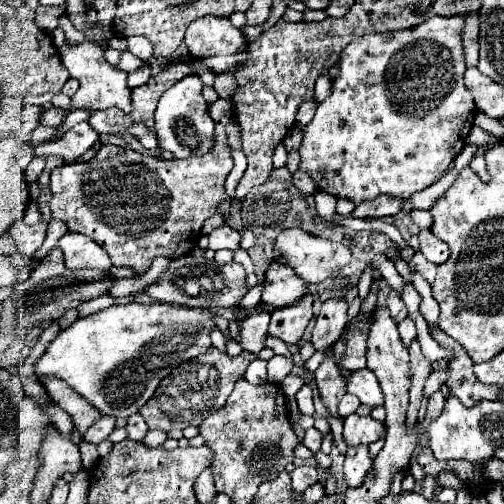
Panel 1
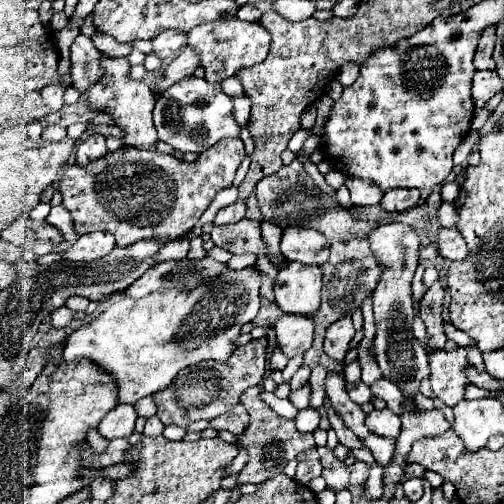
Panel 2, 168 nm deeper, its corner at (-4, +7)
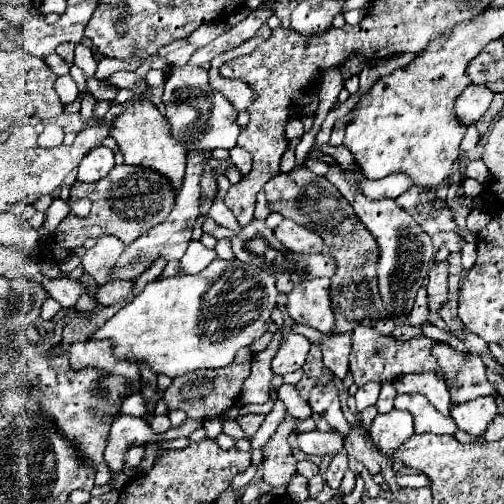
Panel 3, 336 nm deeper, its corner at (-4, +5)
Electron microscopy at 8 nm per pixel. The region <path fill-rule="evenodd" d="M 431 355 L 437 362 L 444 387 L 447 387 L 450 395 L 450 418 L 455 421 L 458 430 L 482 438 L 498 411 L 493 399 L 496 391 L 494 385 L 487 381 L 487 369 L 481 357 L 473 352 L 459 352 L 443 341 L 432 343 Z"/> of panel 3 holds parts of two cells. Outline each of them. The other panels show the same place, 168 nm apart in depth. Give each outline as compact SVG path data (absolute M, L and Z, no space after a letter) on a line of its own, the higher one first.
M434 341L431 355L437 362L444 387L447 387L451 407L496 394L494 385L487 381L487 369L477 354L465 354L447 342Z
M491 396L474 398L465 404L450 407L450 418L455 421L458 430L473 437L482 438L497 414L497 404Z

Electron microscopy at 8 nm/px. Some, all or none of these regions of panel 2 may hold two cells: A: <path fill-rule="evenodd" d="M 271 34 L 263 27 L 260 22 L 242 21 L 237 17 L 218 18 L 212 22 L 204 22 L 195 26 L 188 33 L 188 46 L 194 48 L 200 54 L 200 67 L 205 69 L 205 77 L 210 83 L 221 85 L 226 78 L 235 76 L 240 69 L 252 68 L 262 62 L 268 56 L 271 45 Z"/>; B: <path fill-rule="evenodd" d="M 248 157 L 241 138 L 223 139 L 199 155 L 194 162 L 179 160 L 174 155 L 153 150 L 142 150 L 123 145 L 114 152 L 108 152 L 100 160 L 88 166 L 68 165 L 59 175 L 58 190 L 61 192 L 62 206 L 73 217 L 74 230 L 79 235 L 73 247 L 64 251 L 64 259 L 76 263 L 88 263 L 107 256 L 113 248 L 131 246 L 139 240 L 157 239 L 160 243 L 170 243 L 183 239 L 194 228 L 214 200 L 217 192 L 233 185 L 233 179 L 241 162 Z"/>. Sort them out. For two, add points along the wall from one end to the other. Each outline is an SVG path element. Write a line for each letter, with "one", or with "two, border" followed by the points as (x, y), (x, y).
A: one
B: two, border (79, 235), (90, 231), (106, 230), (114, 238), (116, 245)

